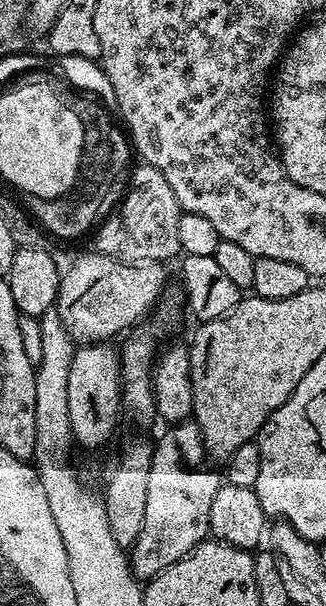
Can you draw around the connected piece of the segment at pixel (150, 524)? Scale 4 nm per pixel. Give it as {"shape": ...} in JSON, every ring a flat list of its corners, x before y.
{"shape":[[193,420,174,423,158,445,153,446,154,454,150,460,148,471,148,504,144,510,144,531,136,539,136,543,128,551,130,570,139,579,149,579,160,575,172,563,187,557,195,549,199,541,207,540,210,531,210,516,212,515,212,499,216,499,216,491,220,488,220,473,210,469,211,462,206,455,202,442,202,432,198,430]]}

